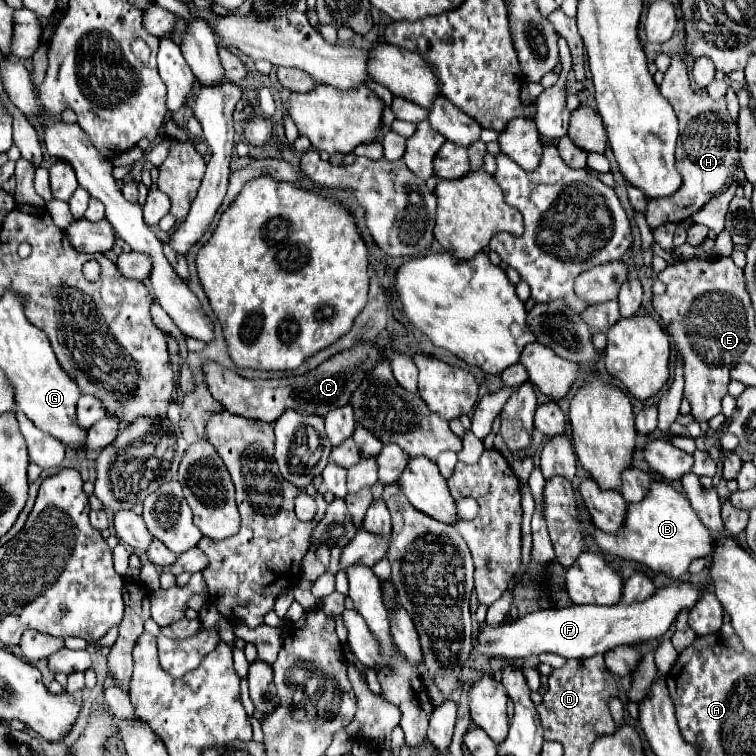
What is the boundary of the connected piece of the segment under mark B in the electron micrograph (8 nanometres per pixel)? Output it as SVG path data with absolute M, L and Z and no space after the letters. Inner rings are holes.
M652 482L644 500L628 504L624 524L618 532L602 532L594 524L588 524L588 532L600 552L634 560L654 572L670 576L672 580L678 580L694 558L710 556L714 542L714 534L698 520L684 494L668 482Z

